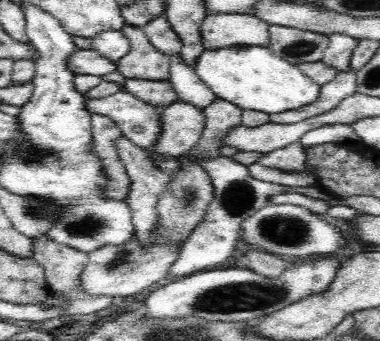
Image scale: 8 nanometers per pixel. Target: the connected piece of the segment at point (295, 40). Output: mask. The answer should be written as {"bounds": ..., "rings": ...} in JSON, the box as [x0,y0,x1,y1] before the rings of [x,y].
{"bounds":[268,24,329,66],"rings":[[[273,24],[268,30],[271,51],[296,66],[321,60],[329,45],[328,36],[322,33]]]}

